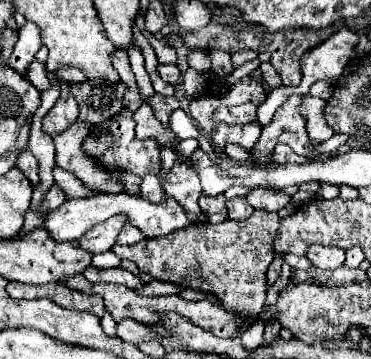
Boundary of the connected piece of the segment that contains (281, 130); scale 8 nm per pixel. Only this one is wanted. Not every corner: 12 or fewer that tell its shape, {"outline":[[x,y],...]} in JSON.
{"outline":[[300,96],[290,98],[262,126],[250,150],[256,164],[270,164],[278,144],[300,156],[324,152],[312,146],[298,112]]}

